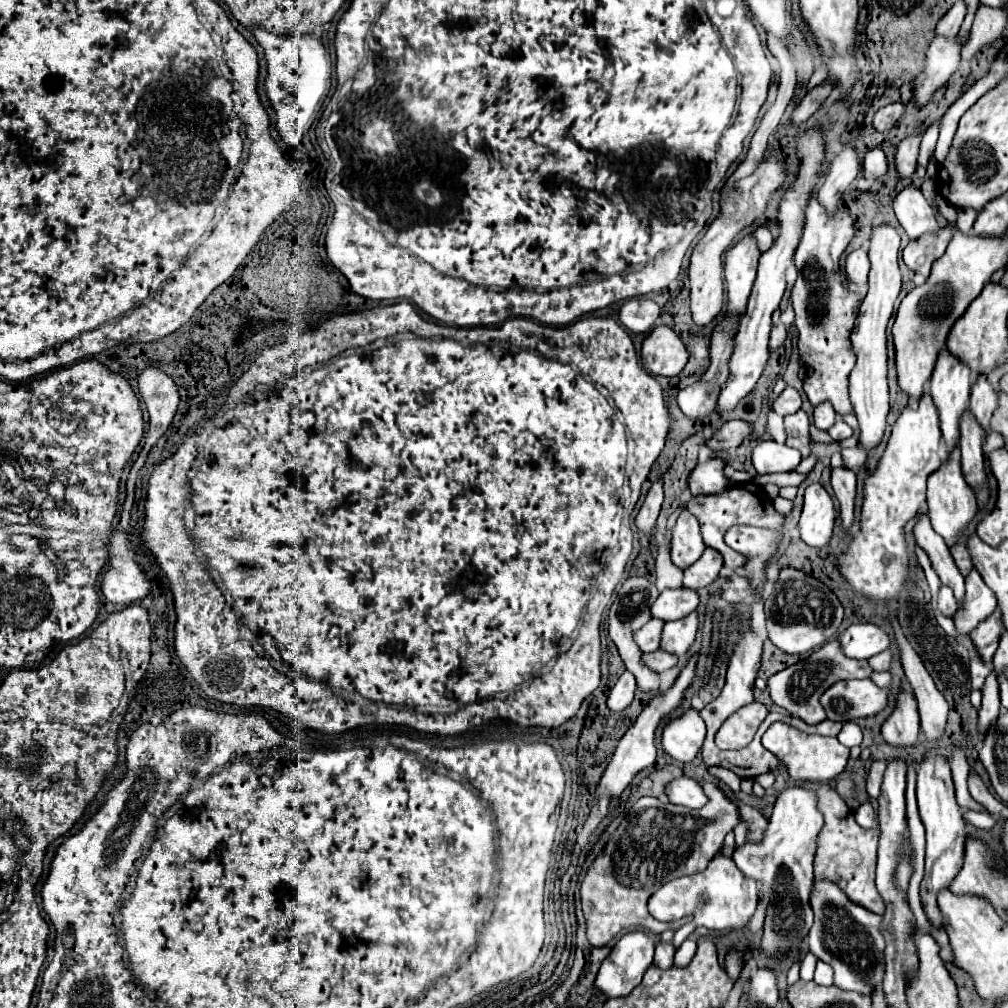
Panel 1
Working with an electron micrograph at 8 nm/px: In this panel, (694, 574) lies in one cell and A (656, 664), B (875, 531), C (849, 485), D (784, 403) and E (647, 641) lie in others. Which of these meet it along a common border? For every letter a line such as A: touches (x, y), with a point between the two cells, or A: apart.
A: apart
B: apart
C: apart
D: apart
E: apart

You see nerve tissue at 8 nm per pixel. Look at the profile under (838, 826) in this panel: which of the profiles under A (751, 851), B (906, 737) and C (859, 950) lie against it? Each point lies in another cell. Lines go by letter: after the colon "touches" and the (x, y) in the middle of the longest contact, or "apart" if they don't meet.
A: touches (821, 827)
B: apart
C: touches (848, 896)

